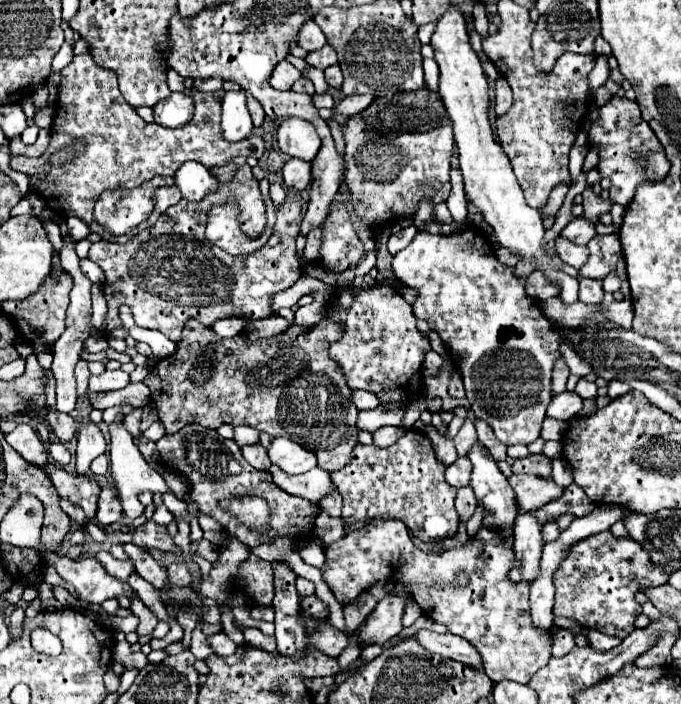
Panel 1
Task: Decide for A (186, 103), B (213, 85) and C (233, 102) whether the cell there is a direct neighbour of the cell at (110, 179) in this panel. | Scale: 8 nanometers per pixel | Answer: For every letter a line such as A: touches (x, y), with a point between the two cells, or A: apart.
A: touches (183, 125)
B: touches (204, 90)
C: touches (220, 128)

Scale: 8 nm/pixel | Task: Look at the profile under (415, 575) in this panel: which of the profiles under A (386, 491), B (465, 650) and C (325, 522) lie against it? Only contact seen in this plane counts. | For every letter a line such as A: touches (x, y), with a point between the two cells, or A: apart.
A: touches (396, 519)
B: touches (472, 645)
C: touches (335, 540)

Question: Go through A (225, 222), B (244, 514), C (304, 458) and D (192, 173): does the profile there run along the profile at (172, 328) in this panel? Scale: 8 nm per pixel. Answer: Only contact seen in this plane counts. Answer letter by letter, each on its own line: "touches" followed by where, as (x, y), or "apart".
A: touches (225, 250)
B: apart
C: apart
D: touches (202, 199)

